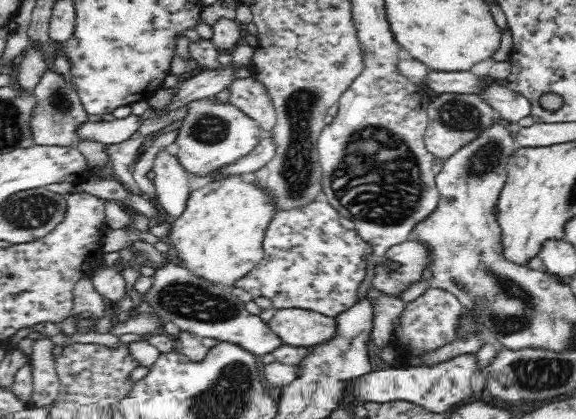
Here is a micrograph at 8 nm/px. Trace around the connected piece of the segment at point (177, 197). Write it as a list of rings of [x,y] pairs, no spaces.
[[[165,150],[156,154],[152,170],[155,173],[152,182],[161,208],[165,209],[166,214],[170,216],[175,216],[175,218],[181,216],[192,194],[189,190],[187,171],[181,167],[175,155]]]

